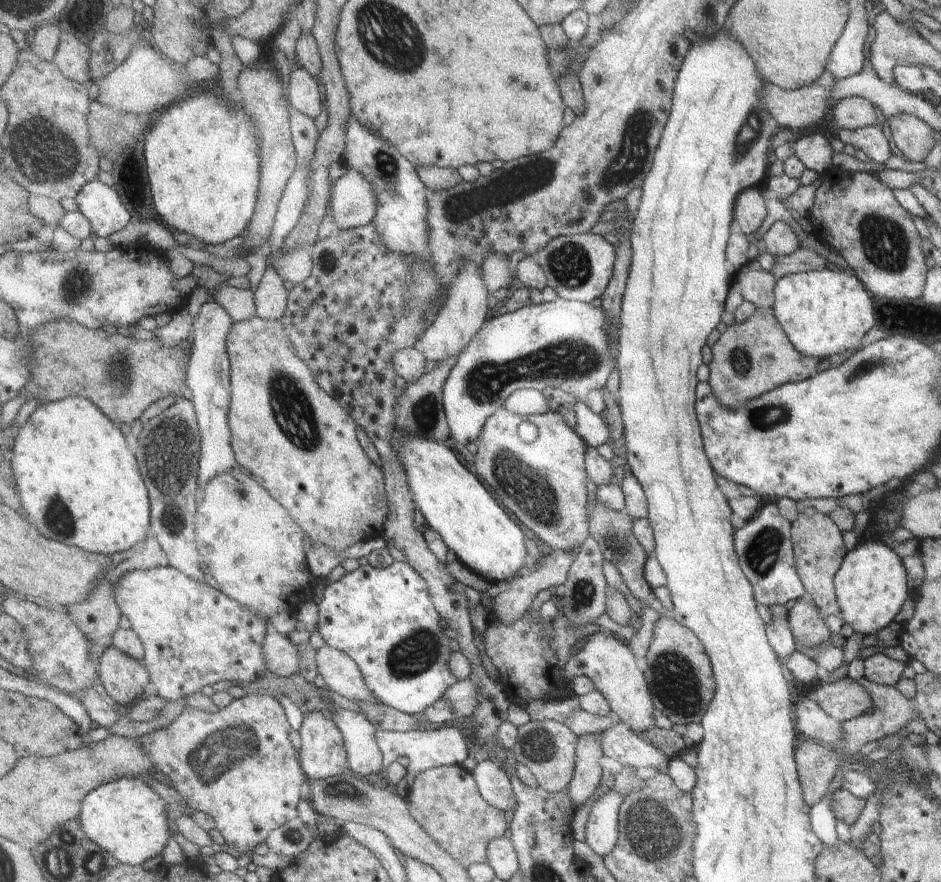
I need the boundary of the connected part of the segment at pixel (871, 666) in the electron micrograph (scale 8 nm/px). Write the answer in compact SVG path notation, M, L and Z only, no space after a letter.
M873 654L862 660L863 677L871 683L884 686L894 686L899 680L907 663L896 662L884 654Z

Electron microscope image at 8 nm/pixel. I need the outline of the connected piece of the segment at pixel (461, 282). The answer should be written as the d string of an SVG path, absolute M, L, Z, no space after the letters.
M463 262L455 282L449 288L448 299L439 318L423 334L421 342L415 344L415 349L423 352L429 361L436 363L443 362L451 356L460 356L490 318L489 295L487 286L483 282L482 266L477 266L475 262Z

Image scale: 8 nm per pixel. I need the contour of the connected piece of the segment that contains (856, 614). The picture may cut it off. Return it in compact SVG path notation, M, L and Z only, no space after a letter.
M877 540L860 541L847 551L835 570L832 584L842 623L847 624L853 633L863 636L876 634L890 624L907 596L902 560L893 552L893 546Z

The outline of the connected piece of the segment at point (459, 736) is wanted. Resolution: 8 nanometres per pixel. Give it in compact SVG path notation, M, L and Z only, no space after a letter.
M438 726L431 730L413 731L407 733L379 730L375 728L375 738L377 744L385 754L385 770L391 766L393 762L407 758L413 761L413 770L409 770L411 774L419 774L423 770L429 770L437 766L453 766L453 764L462 765L467 757L470 756L467 748L467 740L465 738L467 731L464 731L460 726Z

